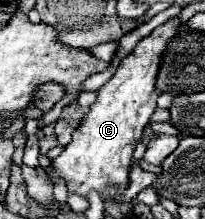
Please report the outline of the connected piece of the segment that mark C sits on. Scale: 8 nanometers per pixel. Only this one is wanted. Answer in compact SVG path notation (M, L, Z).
M170 19L164 25L156 27L134 47L130 55L122 59L114 77L96 91L96 101L90 105L90 111L82 119L80 127L74 131L72 141L52 161L52 173L68 183L70 193L86 197L88 191L94 189L102 195L102 199L106 199L106 185L118 183L118 193L114 201L118 203L122 199L128 185L134 147L140 141L152 113L156 111L156 75L162 53L166 51L166 45L174 39L174 33L178 33L180 27L182 23L178 19Z

